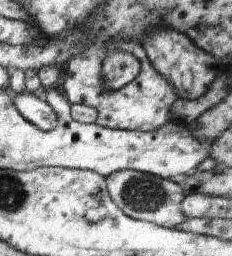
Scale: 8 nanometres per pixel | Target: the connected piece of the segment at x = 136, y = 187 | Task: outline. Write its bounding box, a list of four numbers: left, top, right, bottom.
[105,169,186,229]

